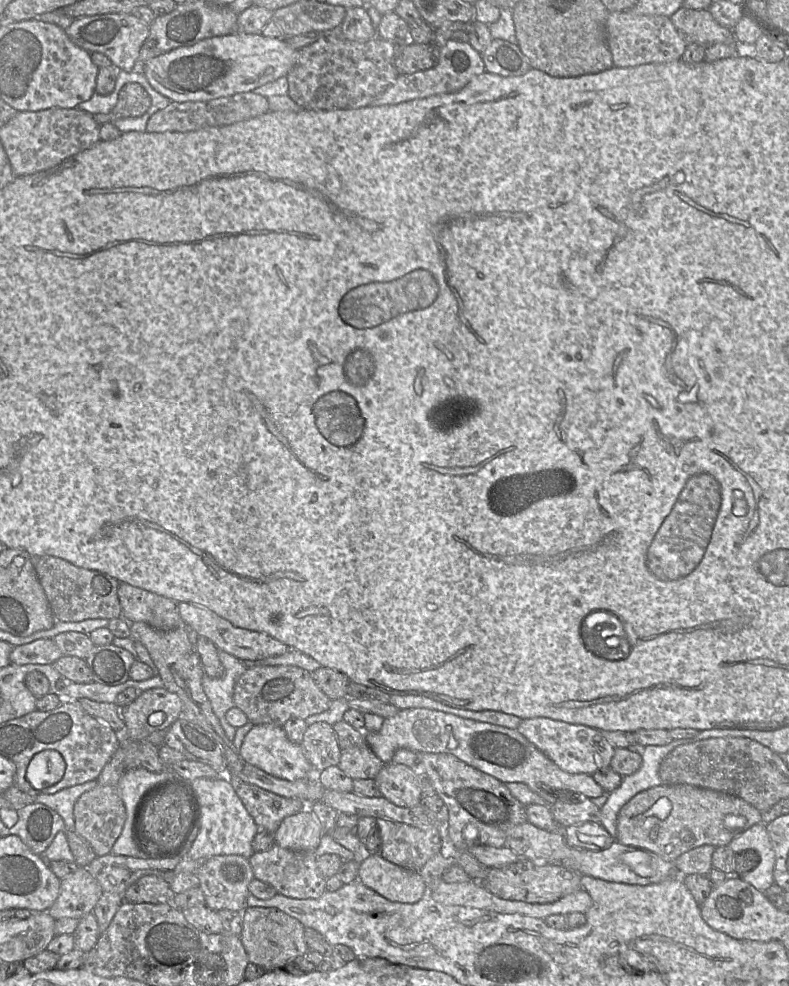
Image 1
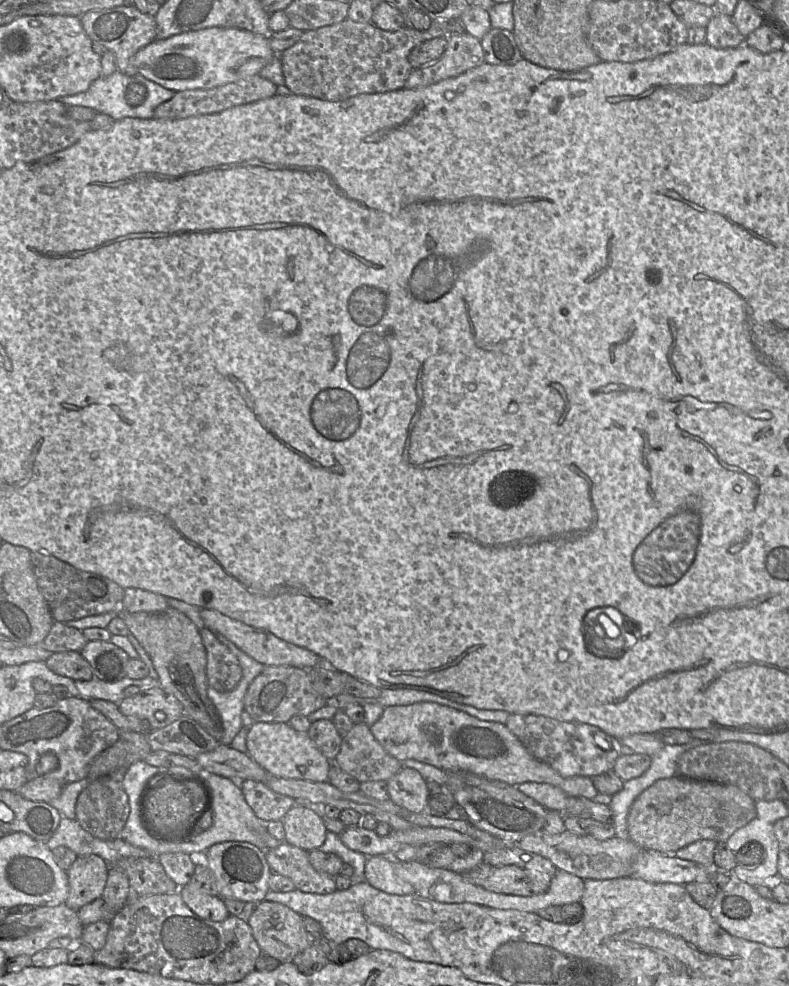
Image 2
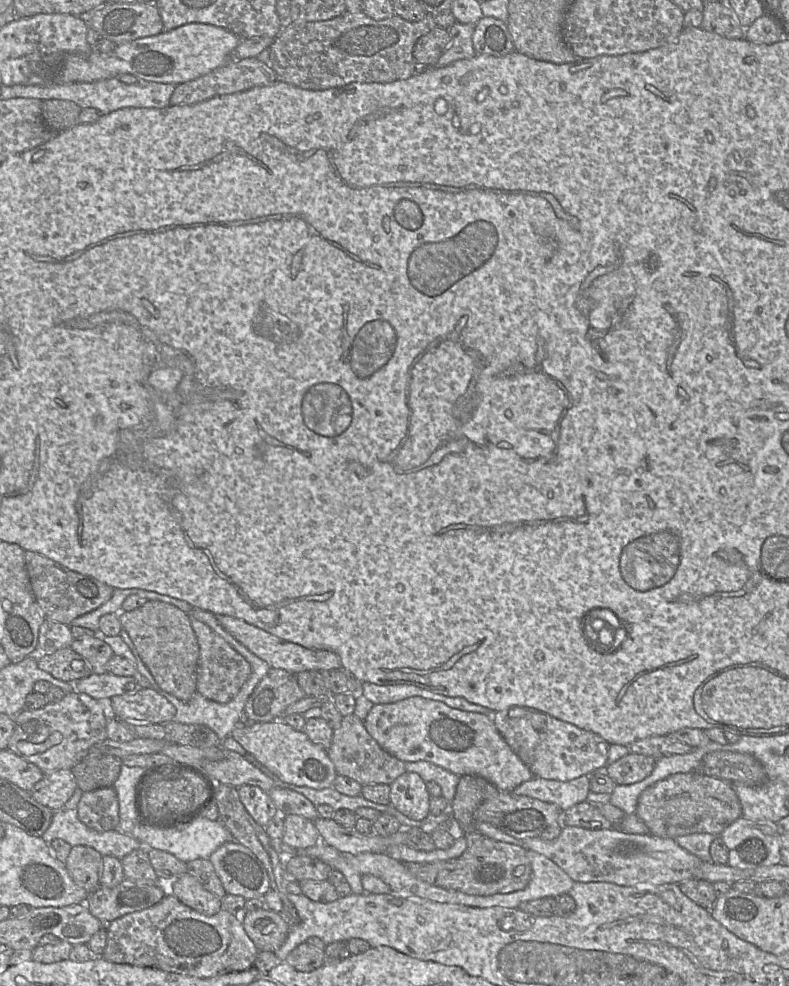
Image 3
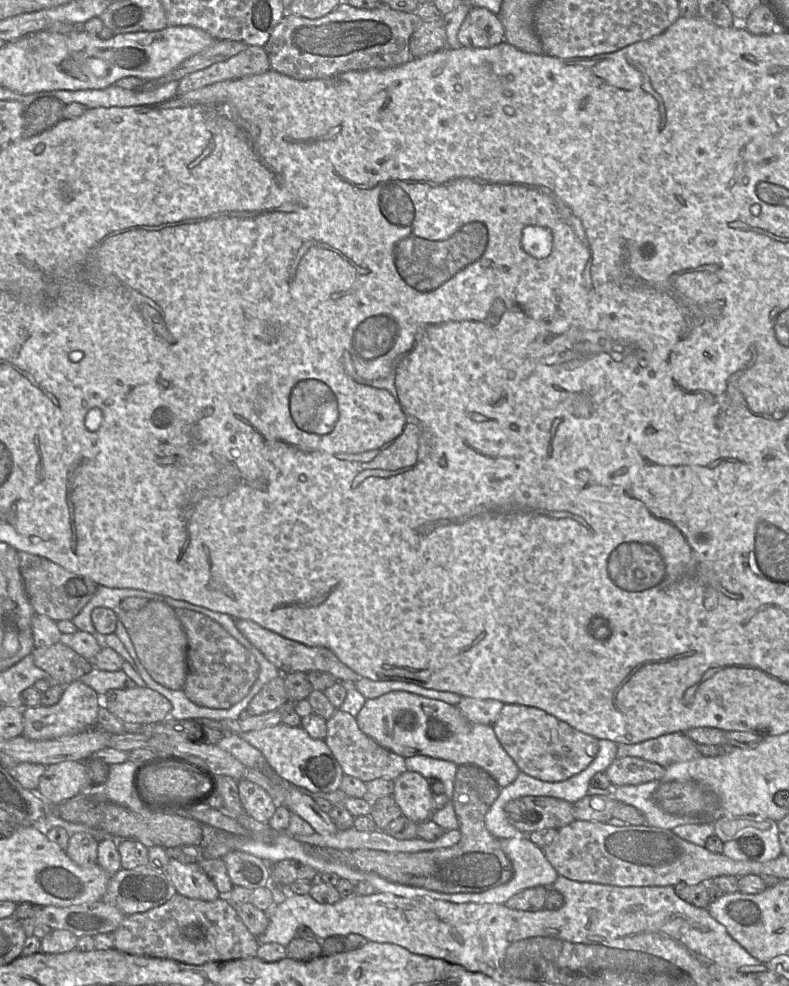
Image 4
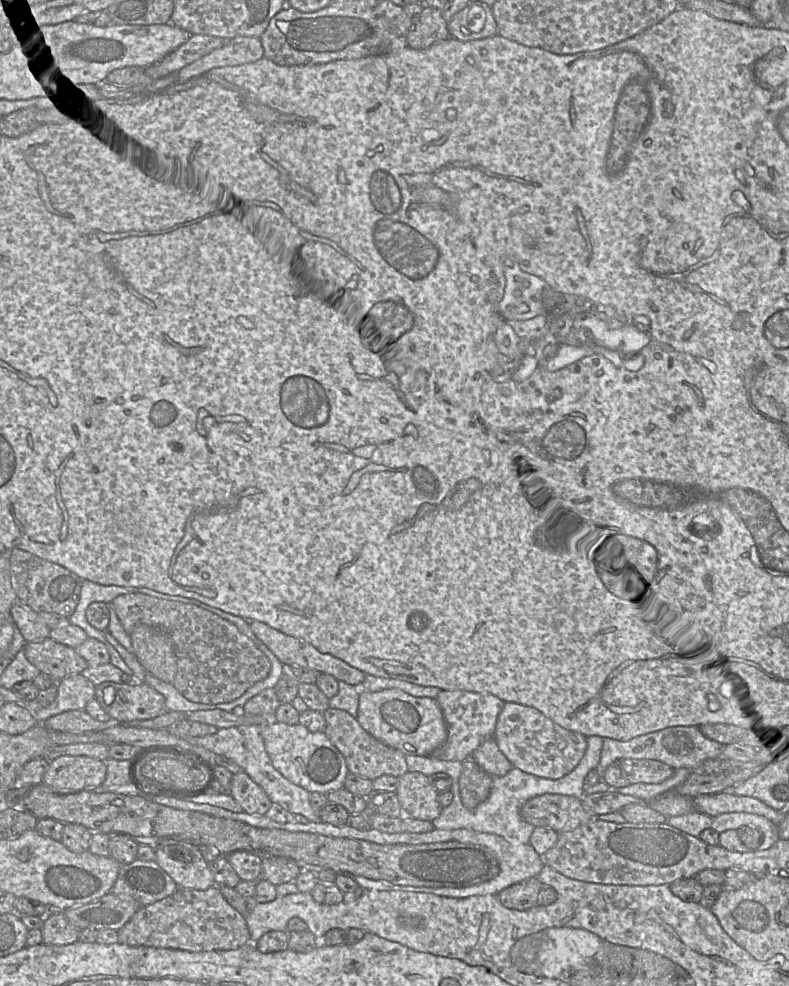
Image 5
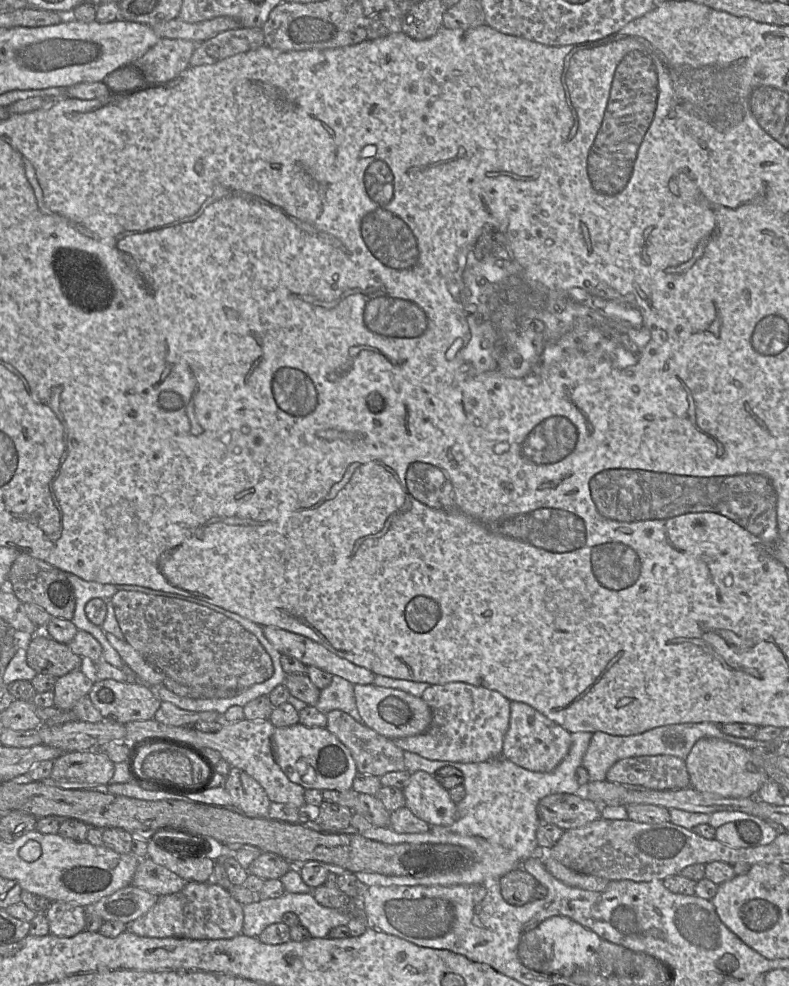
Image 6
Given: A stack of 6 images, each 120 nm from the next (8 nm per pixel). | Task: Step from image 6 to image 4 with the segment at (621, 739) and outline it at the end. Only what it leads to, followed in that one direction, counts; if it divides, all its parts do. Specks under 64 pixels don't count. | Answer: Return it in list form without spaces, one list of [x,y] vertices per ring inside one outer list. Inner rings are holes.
[[[682,732],[664,734],[637,744],[618,743],[617,758],[639,757],[663,767],[699,758],[697,743]]]

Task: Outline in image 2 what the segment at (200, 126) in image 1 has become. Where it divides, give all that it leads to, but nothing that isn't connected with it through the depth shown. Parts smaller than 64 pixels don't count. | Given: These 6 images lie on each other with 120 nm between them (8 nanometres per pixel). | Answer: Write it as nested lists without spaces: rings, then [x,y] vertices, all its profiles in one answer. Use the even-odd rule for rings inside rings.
[[[258,73],[235,82],[210,89],[177,91],[171,99],[160,104],[154,110],[153,118],[159,120],[179,120],[203,115],[218,114],[232,108],[273,97],[276,94],[277,85],[261,77]]]

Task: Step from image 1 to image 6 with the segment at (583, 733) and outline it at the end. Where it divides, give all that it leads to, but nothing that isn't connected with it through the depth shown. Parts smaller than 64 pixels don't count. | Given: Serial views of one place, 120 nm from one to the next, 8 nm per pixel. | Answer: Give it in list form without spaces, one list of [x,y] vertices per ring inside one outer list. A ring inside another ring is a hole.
[[[510,703],[510,721],[501,754],[503,758],[531,771],[550,772],[566,757],[570,746],[571,733],[566,729],[526,703]]]

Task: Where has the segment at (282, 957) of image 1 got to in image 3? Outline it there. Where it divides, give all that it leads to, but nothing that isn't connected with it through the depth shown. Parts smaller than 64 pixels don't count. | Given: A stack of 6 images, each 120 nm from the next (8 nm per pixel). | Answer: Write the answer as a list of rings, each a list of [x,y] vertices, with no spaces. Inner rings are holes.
[[[268,908],[244,911],[240,918],[259,951],[275,952],[286,940],[290,929],[281,914]]]

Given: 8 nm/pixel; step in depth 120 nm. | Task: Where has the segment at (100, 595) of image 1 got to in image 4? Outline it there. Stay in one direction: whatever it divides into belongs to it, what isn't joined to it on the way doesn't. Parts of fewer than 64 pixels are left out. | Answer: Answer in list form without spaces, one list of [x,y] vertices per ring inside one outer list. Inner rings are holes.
[[[18,551],[18,558],[24,589],[33,610],[55,622],[72,620],[91,600],[97,589],[98,585],[90,578],[69,572],[42,556]]]

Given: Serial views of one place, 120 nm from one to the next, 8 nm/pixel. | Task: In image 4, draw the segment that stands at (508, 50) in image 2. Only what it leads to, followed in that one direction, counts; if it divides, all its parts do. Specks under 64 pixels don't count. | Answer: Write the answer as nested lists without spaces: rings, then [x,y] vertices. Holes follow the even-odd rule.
[[[471,8],[457,38],[463,47],[490,48],[505,41],[505,29],[499,17],[487,8]]]

